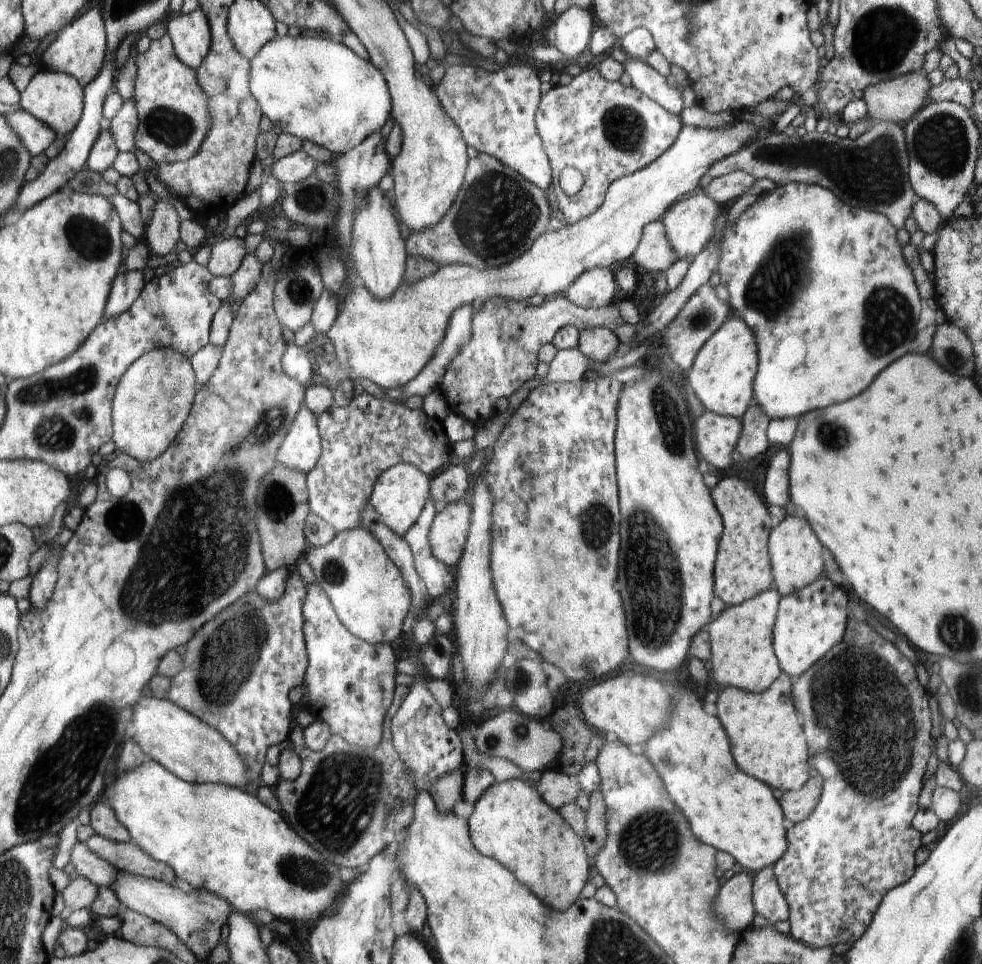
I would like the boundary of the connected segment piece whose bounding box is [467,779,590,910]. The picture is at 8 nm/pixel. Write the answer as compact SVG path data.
M521 779L494 782L477 800L467 824L469 831L474 832L474 844L478 844L486 856L506 864L506 868L510 868L522 884L530 884L542 900L546 900L548 892L554 908L566 910L580 896L590 874L583 840L532 786Z

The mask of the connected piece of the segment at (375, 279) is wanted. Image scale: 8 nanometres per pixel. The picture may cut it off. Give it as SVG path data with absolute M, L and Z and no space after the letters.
M377 186L367 188L357 204L357 213L351 238L351 258L362 284L379 299L390 298L404 278L406 264L406 247L400 236L398 222L394 218L390 200Z

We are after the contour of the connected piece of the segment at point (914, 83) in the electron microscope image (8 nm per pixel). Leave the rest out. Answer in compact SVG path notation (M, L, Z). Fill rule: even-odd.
M923 71L870 85L863 92L873 120L905 124L928 103L931 84Z

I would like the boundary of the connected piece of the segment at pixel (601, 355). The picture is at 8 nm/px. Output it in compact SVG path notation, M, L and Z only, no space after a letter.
M592 327L580 330L580 352L594 362L606 362L617 351L620 341L616 333L608 327Z

